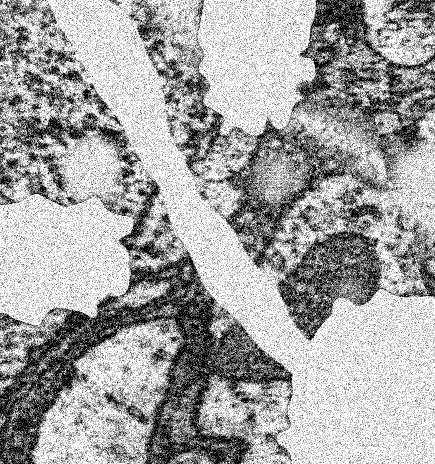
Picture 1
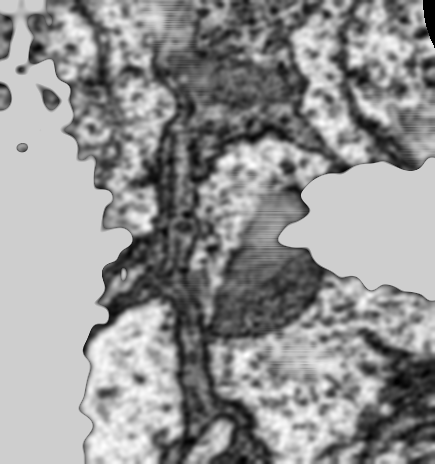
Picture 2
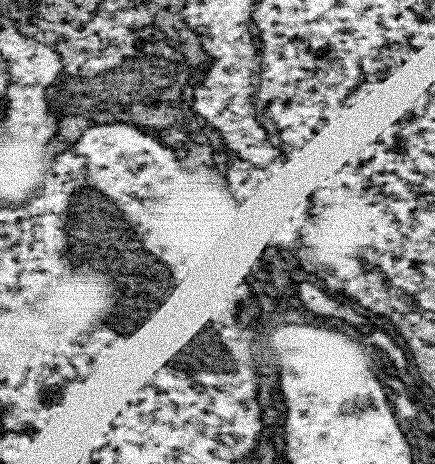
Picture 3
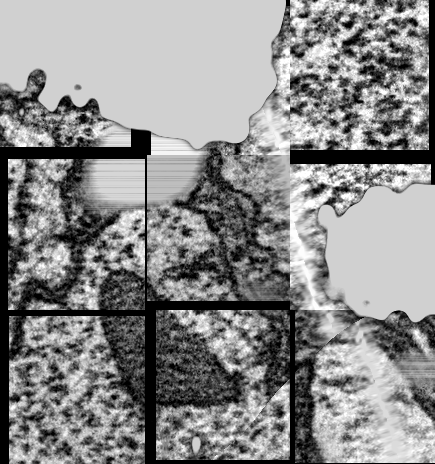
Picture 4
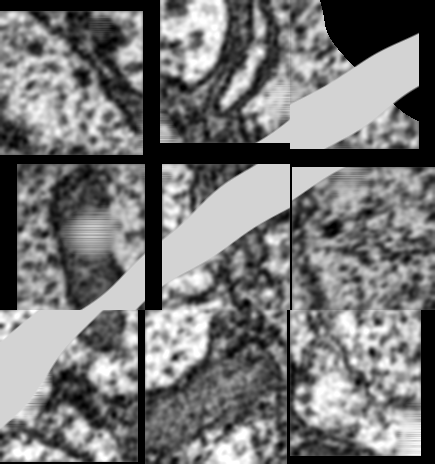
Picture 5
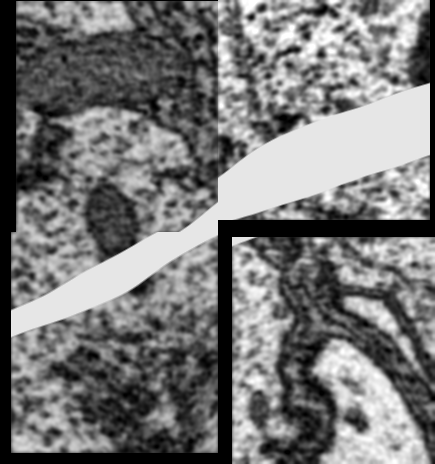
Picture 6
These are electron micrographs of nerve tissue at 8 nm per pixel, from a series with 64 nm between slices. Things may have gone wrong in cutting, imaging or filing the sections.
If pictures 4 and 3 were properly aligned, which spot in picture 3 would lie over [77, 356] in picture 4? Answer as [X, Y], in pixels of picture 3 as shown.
[35, 257]

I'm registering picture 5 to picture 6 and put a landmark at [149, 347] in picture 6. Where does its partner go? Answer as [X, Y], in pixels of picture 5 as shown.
[53, 196]

